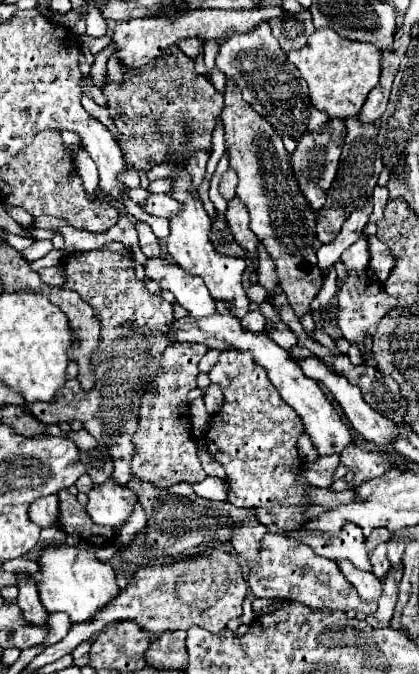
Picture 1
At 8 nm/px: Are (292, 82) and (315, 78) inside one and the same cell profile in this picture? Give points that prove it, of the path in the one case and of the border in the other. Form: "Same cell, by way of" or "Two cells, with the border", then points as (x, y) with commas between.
Two cells, with the border (287, 53), (288, 60), (298, 68), (302, 78), (306, 81), (310, 100), (314, 108), (326, 113), (329, 118)

